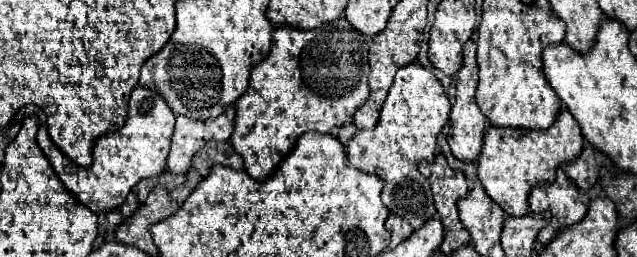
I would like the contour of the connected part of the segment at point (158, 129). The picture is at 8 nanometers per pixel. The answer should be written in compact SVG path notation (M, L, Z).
M136 86L128 100L128 116L120 130L108 132L94 140L92 166L56 166L56 148L50 144L50 150L44 150L54 172L62 184L90 210L114 210L118 208L128 192L136 186L138 180L158 176L166 168L166 156L170 150L170 138L174 132L174 114L152 88Z

